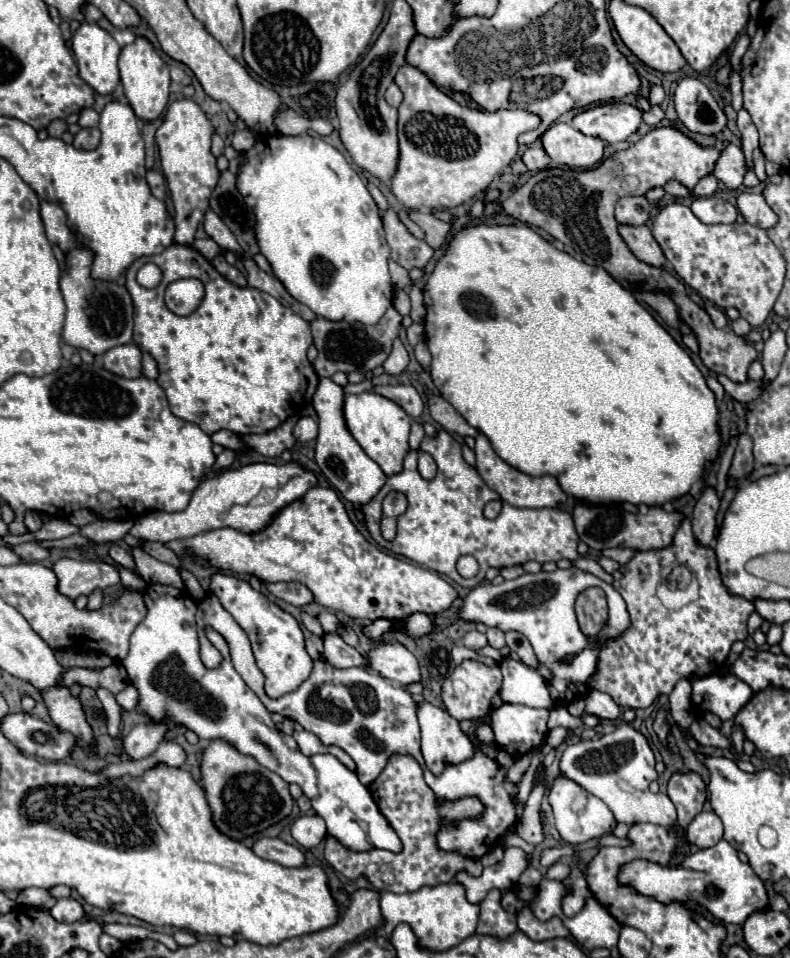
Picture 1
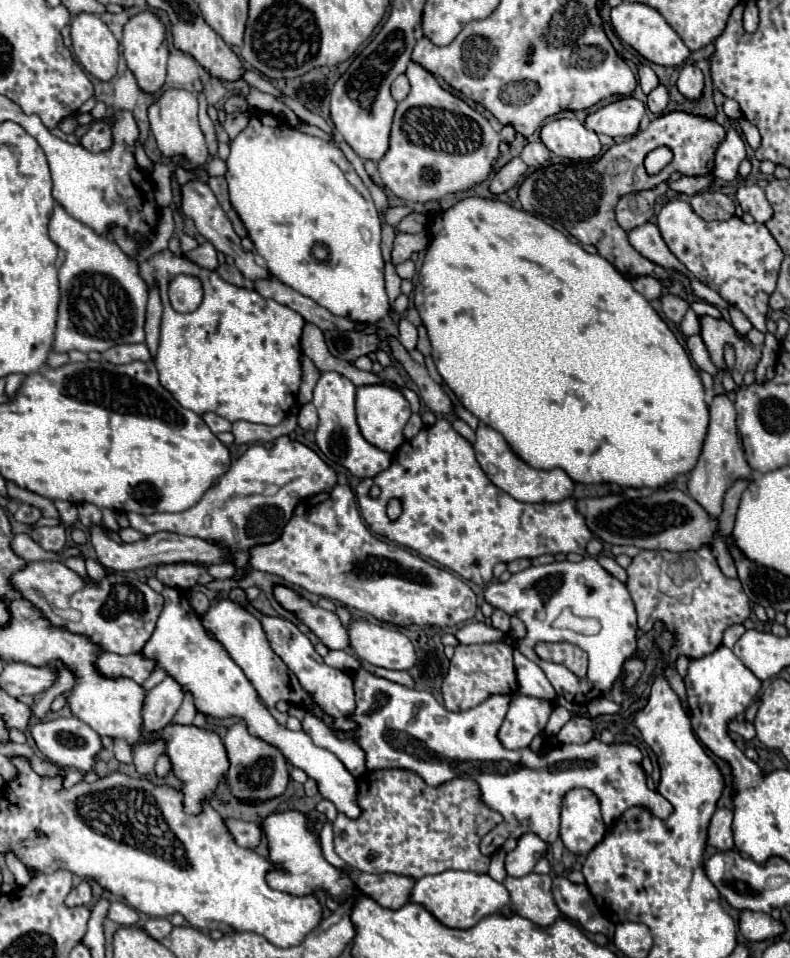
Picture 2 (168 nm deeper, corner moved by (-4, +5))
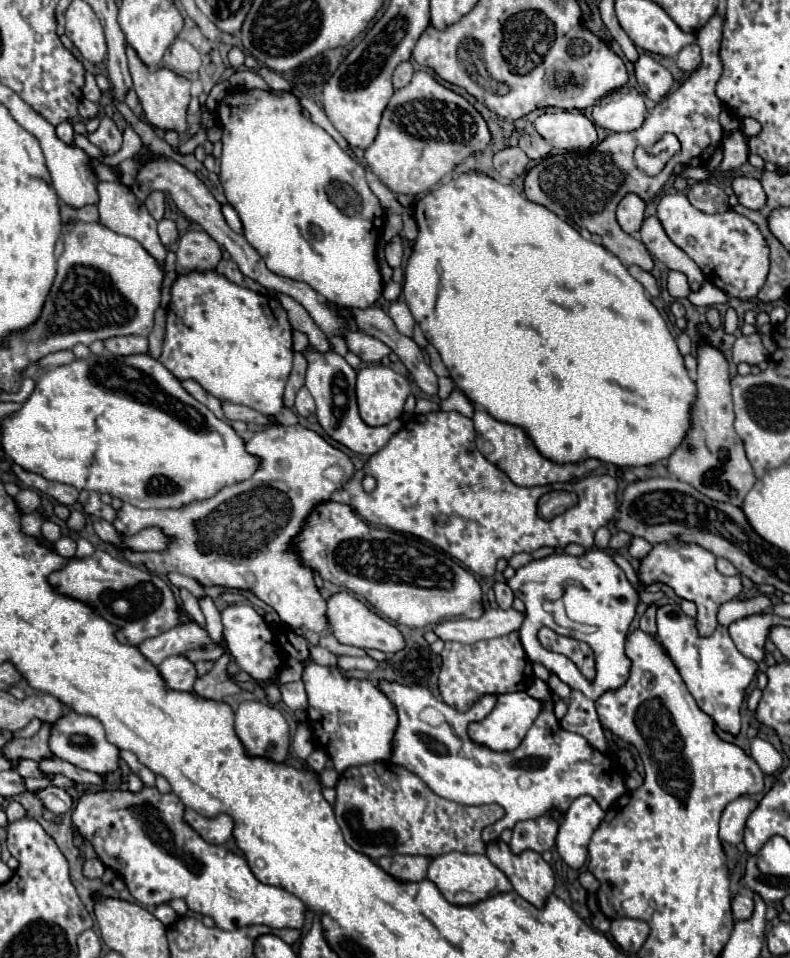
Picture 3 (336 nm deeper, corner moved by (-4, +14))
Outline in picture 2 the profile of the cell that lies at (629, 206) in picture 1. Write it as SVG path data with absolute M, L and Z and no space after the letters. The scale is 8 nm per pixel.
M662 184L662 188L654 188L654 190L644 190L644 192L636 192L636 194L626 194L620 198L618 206L616 206L616 220L618 224L630 232L642 224L646 224L652 214L654 214L654 200L660 192L666 192L664 188L666 184Z

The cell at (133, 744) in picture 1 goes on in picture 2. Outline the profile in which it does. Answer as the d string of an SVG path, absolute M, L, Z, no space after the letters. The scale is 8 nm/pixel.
M164 678L158 686L148 690L144 702L144 730L154 732L164 728L180 708L184 698L184 688L174 678Z

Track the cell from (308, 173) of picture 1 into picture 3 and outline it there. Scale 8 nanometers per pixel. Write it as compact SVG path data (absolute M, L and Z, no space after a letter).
M260 89L236 91L228 93L216 111L224 145L220 183L228 203L242 219L244 237L260 253L266 267L276 275L308 283L320 297L334 305L348 309L372 307L382 295L376 241L384 211L378 197L366 185L364 169L322 127L300 113L298 99L292 93Z

